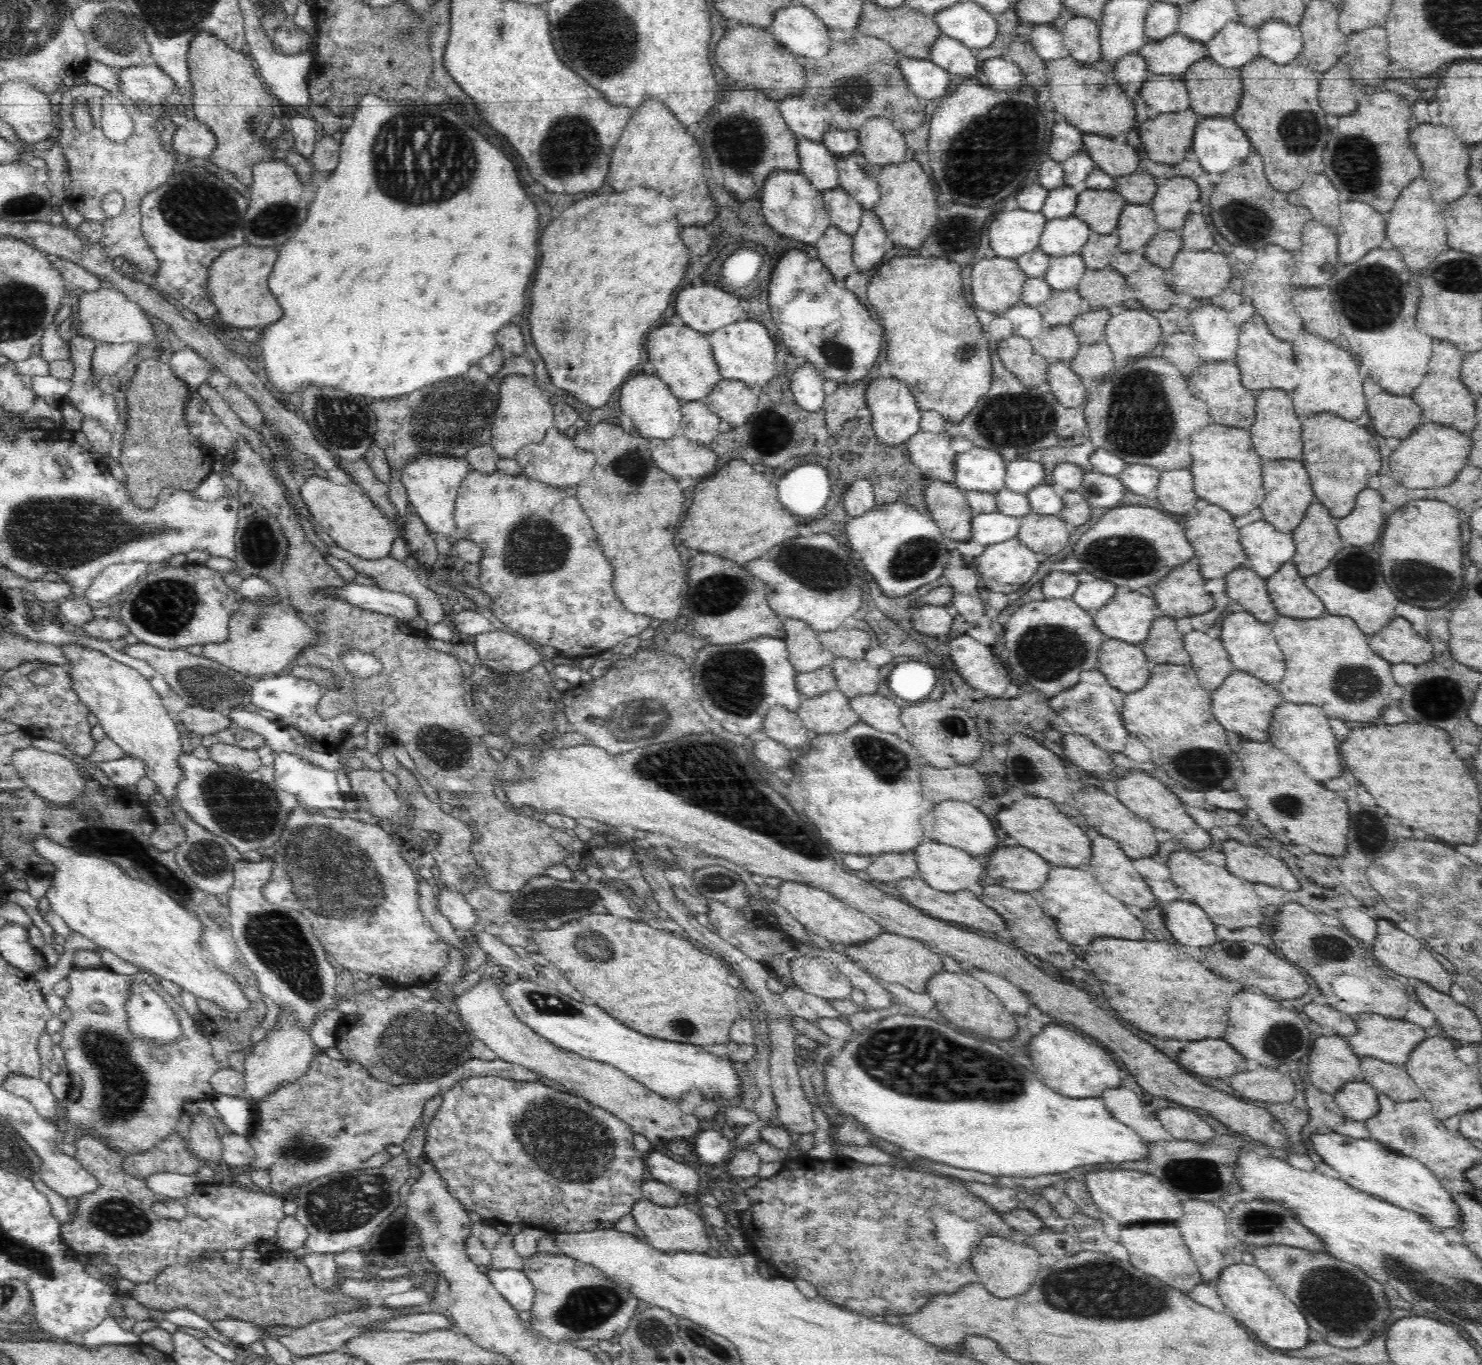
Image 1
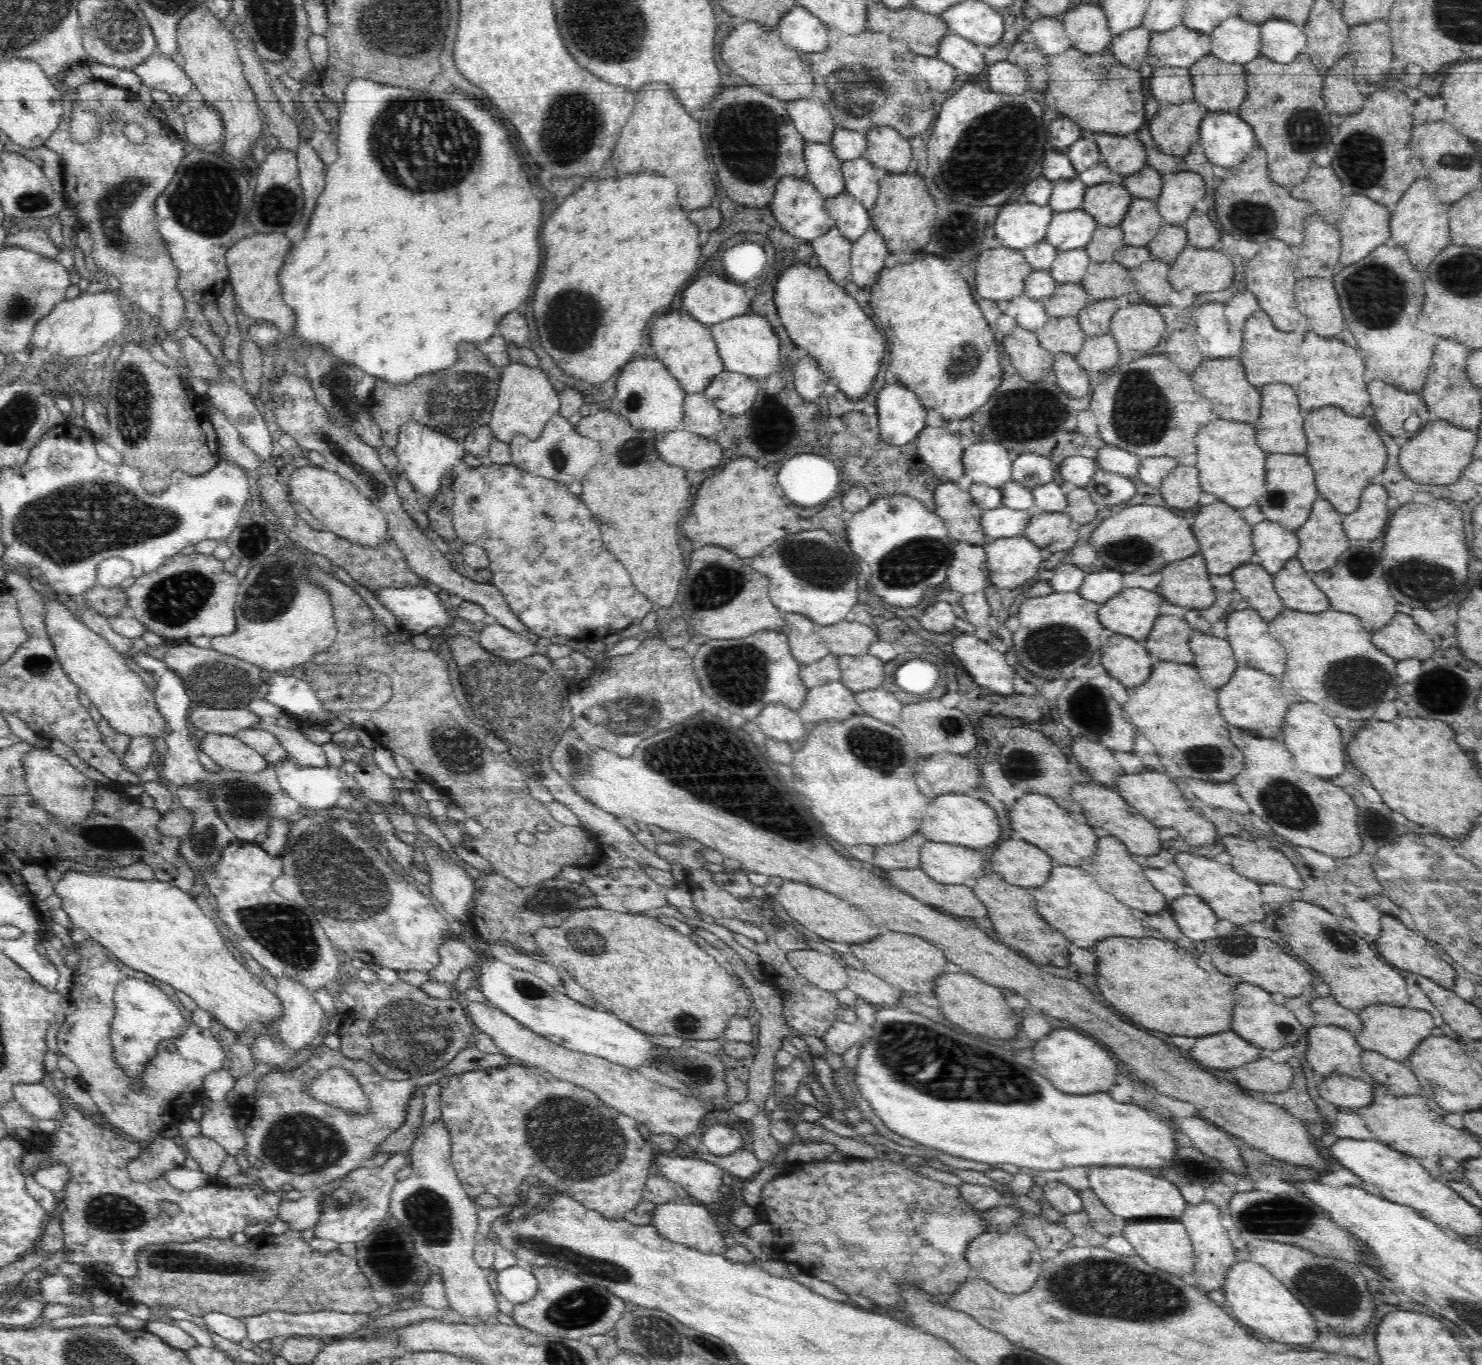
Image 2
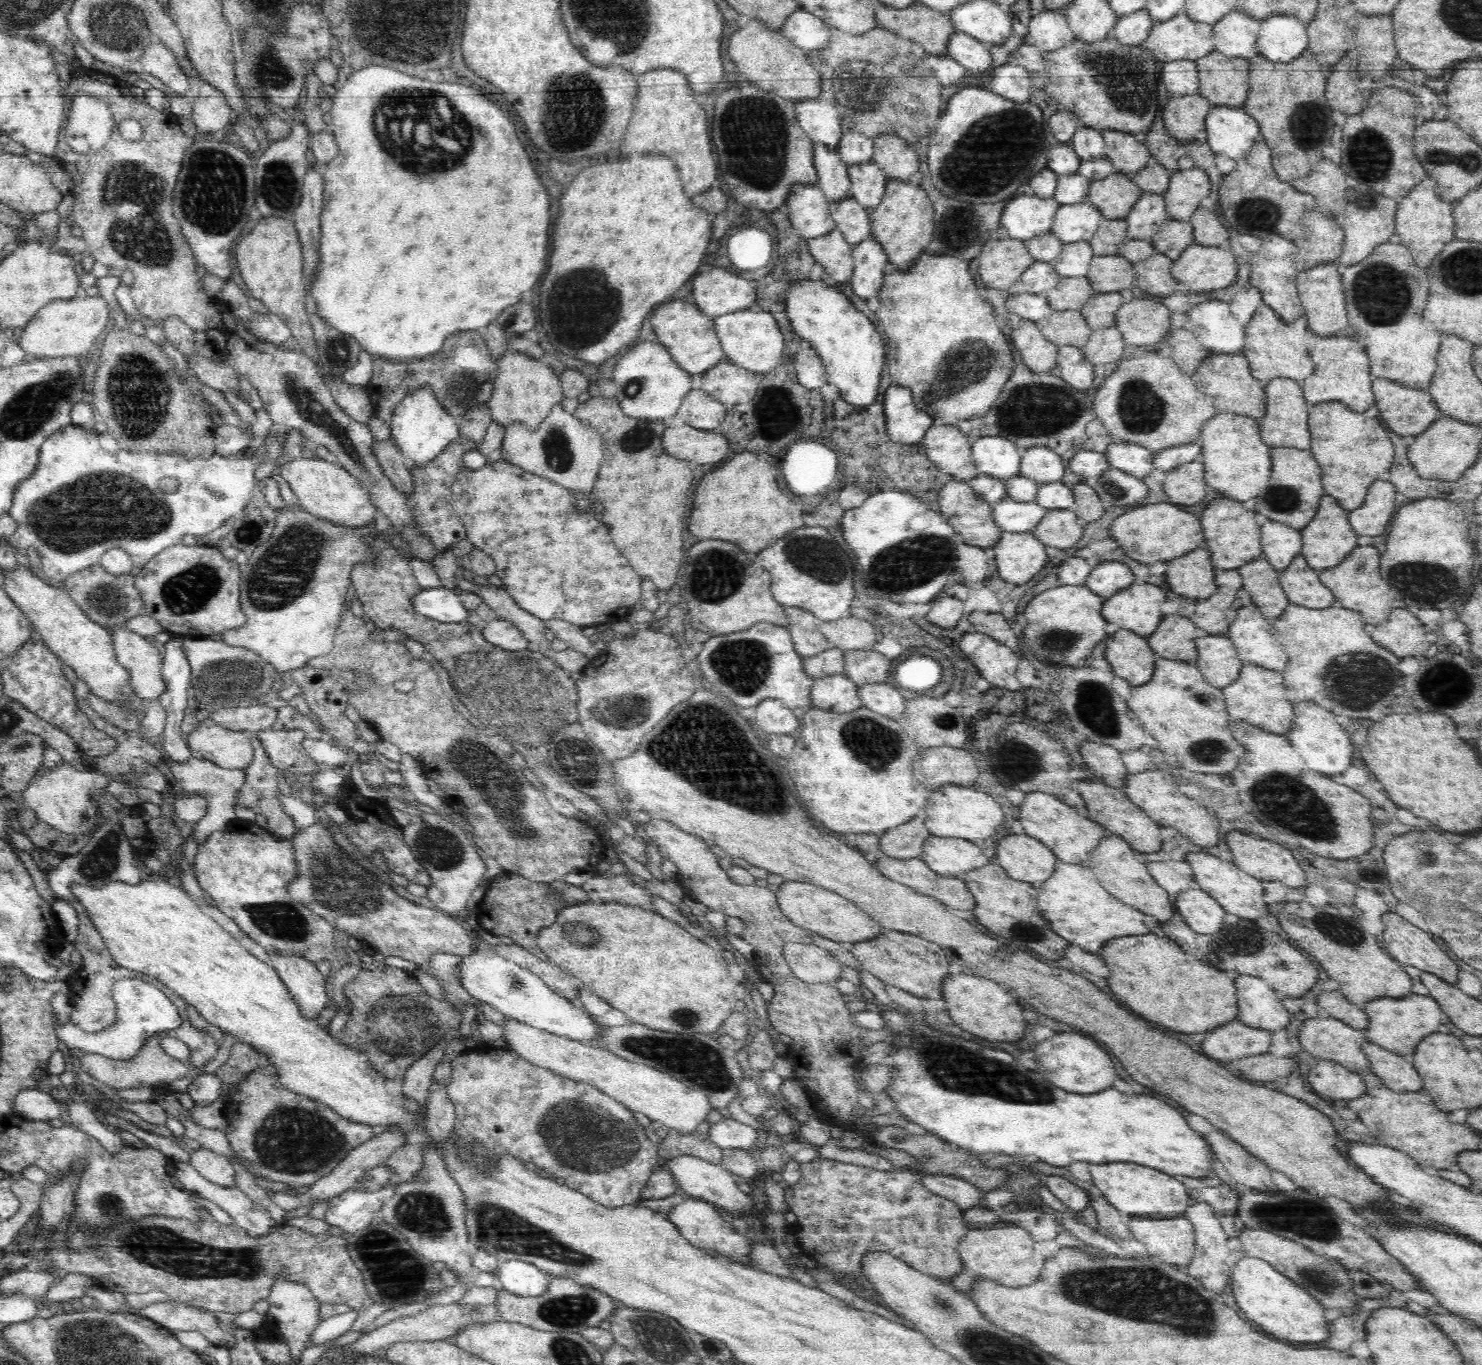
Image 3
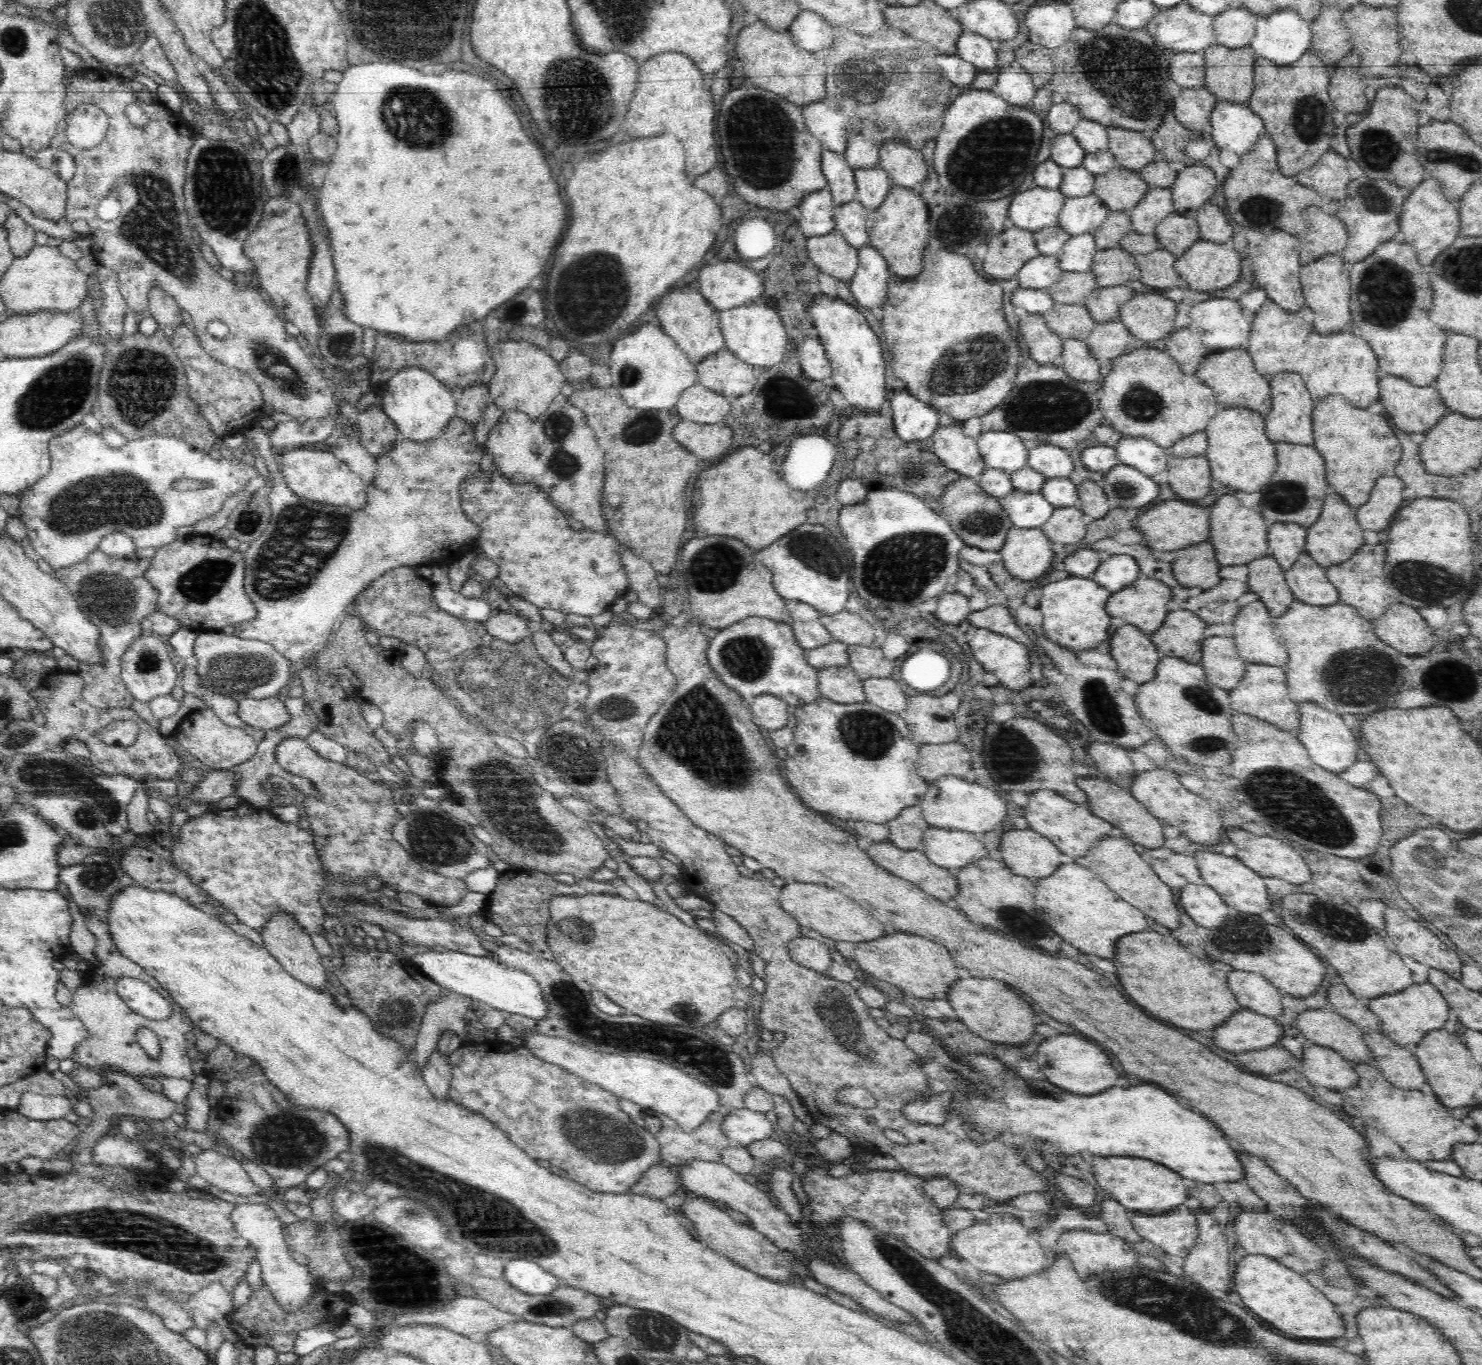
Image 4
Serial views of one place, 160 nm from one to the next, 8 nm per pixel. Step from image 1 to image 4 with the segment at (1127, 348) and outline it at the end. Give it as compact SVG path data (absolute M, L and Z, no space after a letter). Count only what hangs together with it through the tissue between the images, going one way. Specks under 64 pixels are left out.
M1136 293L1120 309L1119 320L1129 329L1134 339L1150 342L1165 338L1176 328L1177 304L1163 294Z

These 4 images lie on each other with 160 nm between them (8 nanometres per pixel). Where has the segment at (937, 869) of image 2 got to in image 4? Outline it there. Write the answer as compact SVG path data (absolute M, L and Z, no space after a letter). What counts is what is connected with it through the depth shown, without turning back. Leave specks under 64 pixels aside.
M934 826L925 830L921 850L932 864L954 872L989 856L978 834Z

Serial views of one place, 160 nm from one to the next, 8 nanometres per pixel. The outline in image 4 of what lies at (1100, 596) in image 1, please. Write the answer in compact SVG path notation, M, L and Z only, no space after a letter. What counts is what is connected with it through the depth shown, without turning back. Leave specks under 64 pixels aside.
M1127 554L1110 555L1093 572L1091 579L1112 593L1130 586L1141 575L1135 558Z

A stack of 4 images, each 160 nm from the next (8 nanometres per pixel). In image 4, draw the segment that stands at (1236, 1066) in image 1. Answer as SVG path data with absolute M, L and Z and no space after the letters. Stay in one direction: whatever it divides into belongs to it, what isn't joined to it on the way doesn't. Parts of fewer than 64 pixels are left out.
M1249 1008L1240 1009L1228 1022L1216 1028L1214 1044L1228 1052L1260 1050L1279 1043L1283 1024L1278 1018L1258 1014Z

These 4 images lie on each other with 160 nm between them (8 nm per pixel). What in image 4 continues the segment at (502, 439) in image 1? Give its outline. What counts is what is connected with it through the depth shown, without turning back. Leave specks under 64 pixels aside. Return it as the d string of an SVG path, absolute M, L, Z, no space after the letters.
M525 340L498 342L490 349L496 372L490 379L489 395L503 412L519 410L536 419L544 414L564 386L565 376L560 370L561 363L550 356L548 348L540 348Z

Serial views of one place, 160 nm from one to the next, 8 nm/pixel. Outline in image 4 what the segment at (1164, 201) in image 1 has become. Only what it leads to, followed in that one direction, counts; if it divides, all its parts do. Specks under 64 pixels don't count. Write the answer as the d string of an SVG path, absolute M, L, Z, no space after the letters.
M1188 166L1178 173L1171 185L1176 213L1195 218L1196 211L1213 199L1218 182L1214 172L1206 166Z

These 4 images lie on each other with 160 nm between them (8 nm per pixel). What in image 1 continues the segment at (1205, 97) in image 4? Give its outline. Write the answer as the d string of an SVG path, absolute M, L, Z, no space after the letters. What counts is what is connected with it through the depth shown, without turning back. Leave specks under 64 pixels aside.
M1191 108L1178 112L1155 113L1138 127L1147 158L1156 163L1183 162L1184 153L1193 146L1196 125L1202 116Z

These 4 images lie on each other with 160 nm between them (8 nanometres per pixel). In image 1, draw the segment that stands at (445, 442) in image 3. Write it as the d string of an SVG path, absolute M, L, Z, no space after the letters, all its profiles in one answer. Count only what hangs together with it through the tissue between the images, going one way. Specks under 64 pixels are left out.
M424 454L424 456L412 457L412 462L408 462L401 471L401 481L407 490L409 506L414 508L430 531L446 536L450 540L454 539L457 533L454 520L455 500L459 486L469 471L466 458L445 454Z

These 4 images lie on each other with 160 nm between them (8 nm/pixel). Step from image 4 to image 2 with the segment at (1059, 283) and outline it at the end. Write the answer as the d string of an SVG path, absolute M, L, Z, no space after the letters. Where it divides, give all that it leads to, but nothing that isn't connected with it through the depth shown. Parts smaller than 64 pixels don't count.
M1080 282L1057 285L1054 294L1043 297L1041 302L1050 319L1062 316L1074 316L1091 303Z

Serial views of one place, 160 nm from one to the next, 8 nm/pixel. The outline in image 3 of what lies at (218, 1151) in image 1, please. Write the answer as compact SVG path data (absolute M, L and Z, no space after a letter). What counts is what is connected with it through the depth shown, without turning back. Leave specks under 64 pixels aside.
M200 1148L190 1154L189 1164L206 1180L224 1187L236 1188L235 1170L226 1157Z

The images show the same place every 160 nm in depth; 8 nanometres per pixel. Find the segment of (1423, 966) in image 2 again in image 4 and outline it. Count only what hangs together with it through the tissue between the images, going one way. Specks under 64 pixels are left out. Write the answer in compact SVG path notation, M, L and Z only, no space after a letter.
M1386 910L1384 918L1384 934L1390 936L1398 954L1414 958L1416 962L1430 968L1442 970L1452 978L1461 978L1462 961L1432 931L1412 920L1403 910Z

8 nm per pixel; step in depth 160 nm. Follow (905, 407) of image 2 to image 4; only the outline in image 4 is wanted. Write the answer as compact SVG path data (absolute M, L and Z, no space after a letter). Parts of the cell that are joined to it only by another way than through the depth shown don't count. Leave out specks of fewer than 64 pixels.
M908 390L896 391L890 401L895 433L908 442L931 437L938 429L941 412L912 396Z

